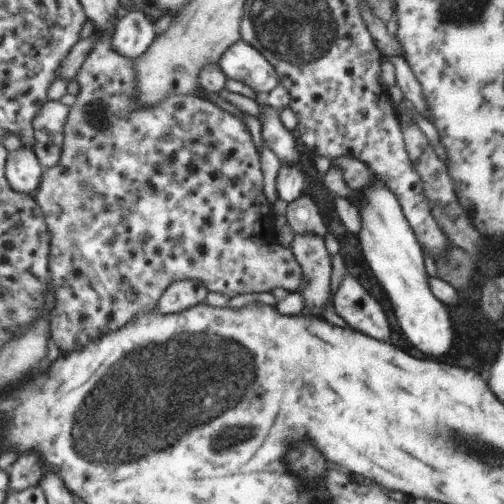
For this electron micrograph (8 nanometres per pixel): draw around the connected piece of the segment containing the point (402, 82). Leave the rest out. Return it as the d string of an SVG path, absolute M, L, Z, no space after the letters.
M390 56L389 61L394 64L396 85L400 87L404 101L413 105L418 114L428 119L428 106L426 106L426 98L422 94L421 84L414 76L406 59L400 56Z

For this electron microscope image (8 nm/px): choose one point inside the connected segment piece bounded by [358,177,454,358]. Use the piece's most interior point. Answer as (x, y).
(389, 246)

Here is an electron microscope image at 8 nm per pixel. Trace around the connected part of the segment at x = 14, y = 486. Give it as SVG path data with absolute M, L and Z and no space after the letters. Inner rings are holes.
M38 452L19 454L17 460L4 470L10 474L11 490L16 492L37 486L46 472Z

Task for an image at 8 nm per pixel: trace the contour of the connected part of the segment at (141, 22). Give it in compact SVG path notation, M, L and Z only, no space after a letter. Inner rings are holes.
M140 10L126 11L120 17L119 26L115 30L113 47L116 52L132 60L142 56L157 37L154 23L154 20Z

